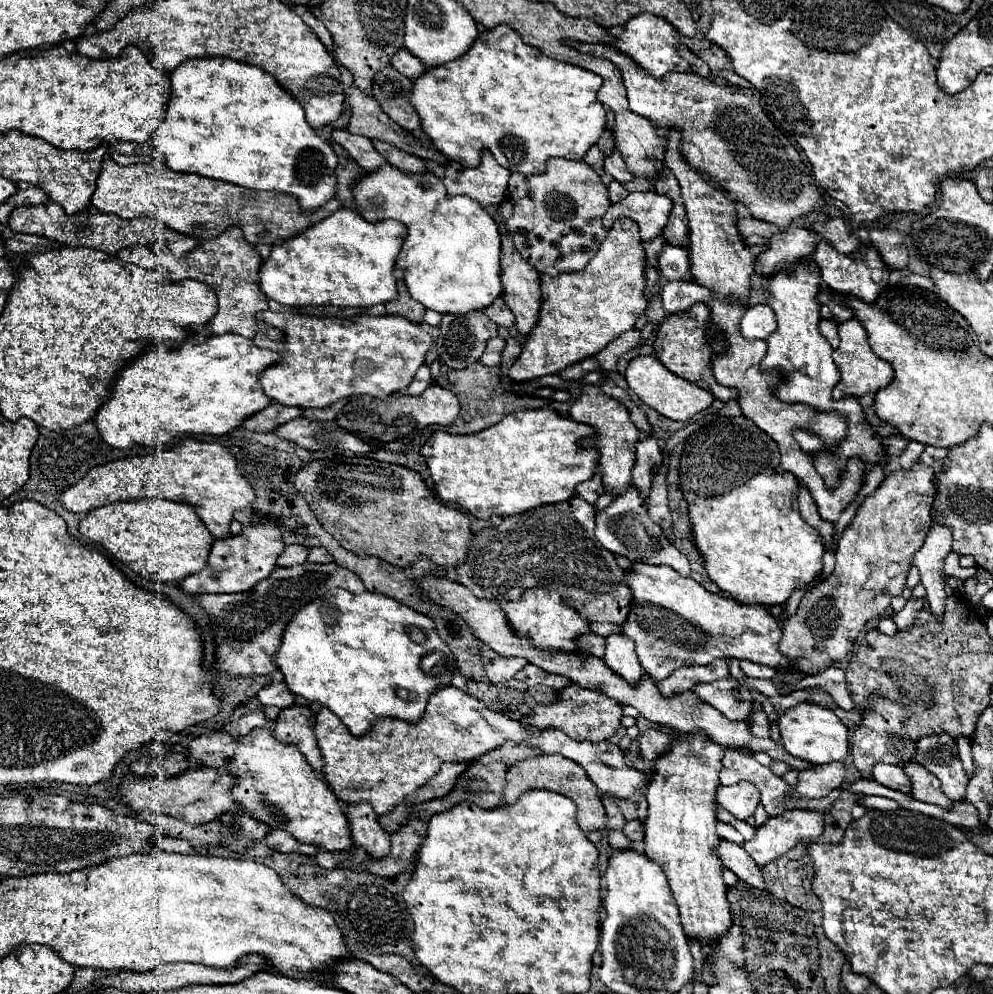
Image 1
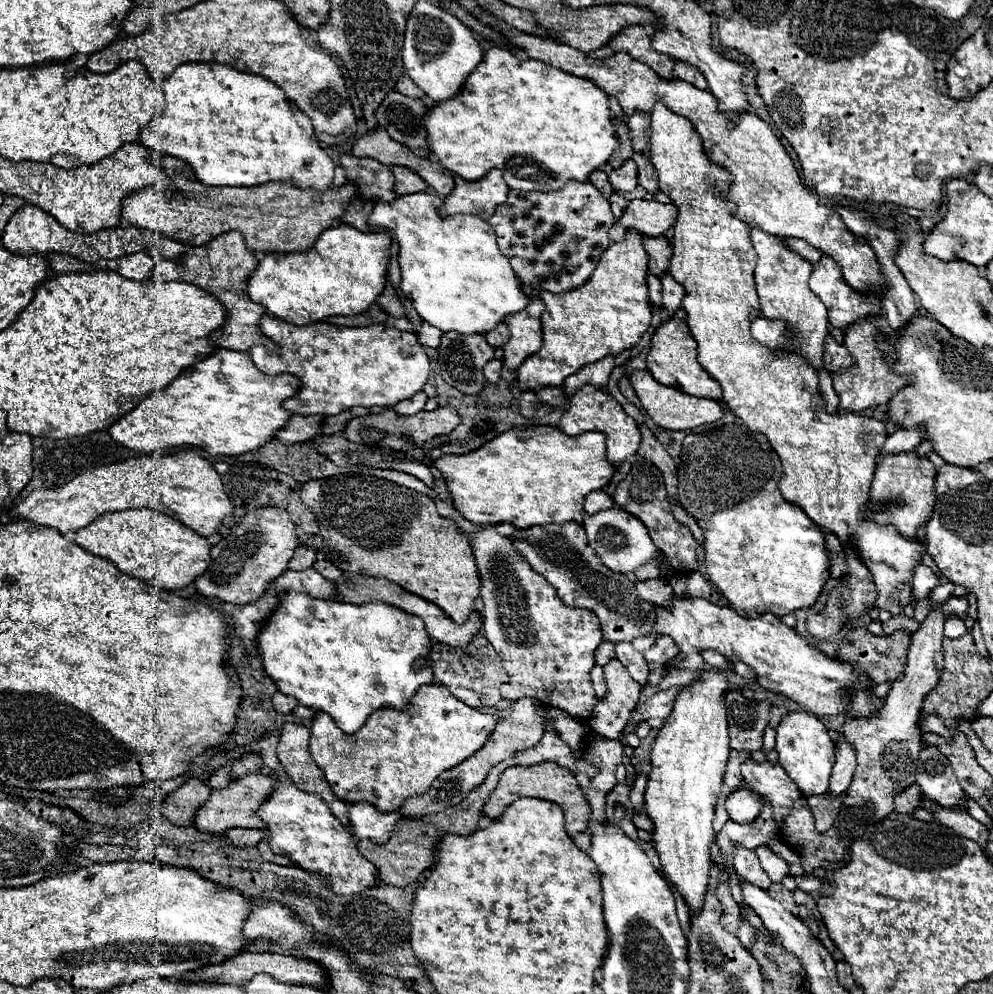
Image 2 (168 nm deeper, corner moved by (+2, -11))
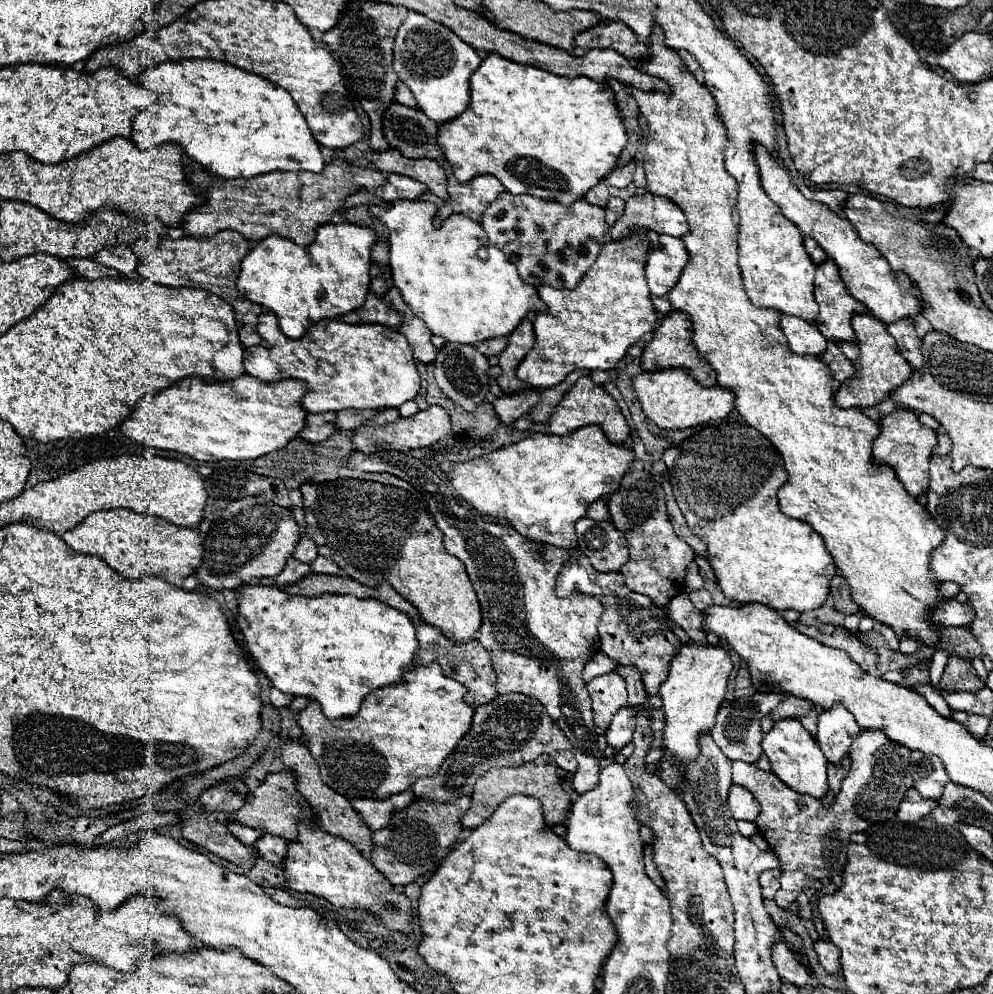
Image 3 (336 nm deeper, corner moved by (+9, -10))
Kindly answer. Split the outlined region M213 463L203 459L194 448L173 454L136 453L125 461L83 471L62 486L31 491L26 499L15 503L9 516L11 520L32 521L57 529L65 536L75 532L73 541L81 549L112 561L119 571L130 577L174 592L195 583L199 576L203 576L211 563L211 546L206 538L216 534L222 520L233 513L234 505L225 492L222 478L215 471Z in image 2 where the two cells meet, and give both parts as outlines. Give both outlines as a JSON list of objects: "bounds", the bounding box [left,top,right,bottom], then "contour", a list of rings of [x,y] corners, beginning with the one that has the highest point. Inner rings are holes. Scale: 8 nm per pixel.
[{"bounds":[9,448,234,537],"contour":[[[194,448],[173,454],[136,453],[125,461],[83,471],[62,486],[31,491],[26,499],[15,503],[9,516],[11,520],[32,521],[57,529],[66,536],[87,527],[104,513],[149,508],[177,519],[202,537],[210,537],[234,509],[213,463],[203,459]]]},{"bounds":[73,508,211,592],"contour":[[[149,508],[104,513],[75,533],[73,541],[81,549],[112,561],[119,571],[130,577],[168,592],[195,583],[211,563],[211,546],[207,537],[202,537],[177,519]]]}]

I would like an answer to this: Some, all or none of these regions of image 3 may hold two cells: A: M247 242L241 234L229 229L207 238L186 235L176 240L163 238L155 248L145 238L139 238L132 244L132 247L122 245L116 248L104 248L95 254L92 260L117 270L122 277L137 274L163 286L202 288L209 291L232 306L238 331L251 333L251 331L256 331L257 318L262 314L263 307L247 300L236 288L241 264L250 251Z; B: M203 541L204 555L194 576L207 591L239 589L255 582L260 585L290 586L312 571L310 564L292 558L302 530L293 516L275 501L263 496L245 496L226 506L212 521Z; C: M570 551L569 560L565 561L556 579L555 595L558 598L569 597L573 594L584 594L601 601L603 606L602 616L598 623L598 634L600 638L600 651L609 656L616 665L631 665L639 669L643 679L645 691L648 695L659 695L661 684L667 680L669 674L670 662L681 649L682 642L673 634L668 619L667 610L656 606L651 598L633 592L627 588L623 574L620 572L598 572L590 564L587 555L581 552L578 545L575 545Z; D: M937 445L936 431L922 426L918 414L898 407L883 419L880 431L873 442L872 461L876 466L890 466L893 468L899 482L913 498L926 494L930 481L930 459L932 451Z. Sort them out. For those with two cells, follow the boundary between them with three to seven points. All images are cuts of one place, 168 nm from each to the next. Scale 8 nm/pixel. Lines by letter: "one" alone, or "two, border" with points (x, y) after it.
A: two, border (132, 247), (132, 251), (137, 258), (136, 273)
B: two, border (291, 557), (276, 575), (265, 576), (257, 581)
C: one
D: one

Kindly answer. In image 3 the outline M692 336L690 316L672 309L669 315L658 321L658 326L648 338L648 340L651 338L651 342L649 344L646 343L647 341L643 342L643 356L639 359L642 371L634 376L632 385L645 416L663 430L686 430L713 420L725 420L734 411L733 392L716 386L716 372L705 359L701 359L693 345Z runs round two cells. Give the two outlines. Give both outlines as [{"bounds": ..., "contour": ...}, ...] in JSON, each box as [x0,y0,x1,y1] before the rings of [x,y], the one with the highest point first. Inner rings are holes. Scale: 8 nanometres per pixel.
[{"bounds":[639,309,716,388],"contour":[[[672,309],[669,315],[665,315],[663,320],[658,321],[658,326],[648,338],[648,340],[651,338],[651,342],[649,344],[646,343],[647,341],[643,342],[643,356],[639,359],[640,369],[644,372],[660,372],[668,368],[682,368],[687,370],[700,386],[706,388],[716,386],[716,372],[705,359],[701,359],[693,345],[692,336],[690,316],[685,312]]]},{"bounds":[632,368,734,430],"contour":[[[668,368],[660,372],[641,371],[632,379],[632,385],[645,416],[663,430],[686,430],[713,420],[725,420],[734,411],[733,392],[720,386],[700,386],[682,368]]]}]

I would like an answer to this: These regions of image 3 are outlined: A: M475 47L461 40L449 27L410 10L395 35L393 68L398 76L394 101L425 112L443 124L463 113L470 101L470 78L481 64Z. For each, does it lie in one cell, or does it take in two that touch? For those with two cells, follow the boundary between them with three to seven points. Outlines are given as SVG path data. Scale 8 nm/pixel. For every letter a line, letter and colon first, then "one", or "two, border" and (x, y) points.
A: two, border (398, 81), (402, 81), (406, 85), (418, 106)

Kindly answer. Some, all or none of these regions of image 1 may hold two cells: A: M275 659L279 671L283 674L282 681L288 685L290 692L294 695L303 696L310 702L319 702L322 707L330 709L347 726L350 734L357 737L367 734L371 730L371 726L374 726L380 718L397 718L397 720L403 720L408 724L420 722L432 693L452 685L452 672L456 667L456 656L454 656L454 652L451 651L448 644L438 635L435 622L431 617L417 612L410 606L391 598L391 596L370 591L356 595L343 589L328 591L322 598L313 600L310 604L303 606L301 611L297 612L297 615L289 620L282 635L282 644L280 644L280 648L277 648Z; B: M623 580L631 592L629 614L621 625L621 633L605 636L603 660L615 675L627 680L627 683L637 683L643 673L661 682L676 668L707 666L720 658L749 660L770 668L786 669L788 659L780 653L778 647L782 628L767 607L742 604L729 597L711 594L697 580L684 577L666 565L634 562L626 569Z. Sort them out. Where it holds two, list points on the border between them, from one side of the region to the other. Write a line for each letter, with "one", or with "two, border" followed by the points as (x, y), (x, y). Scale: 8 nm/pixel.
A: one
B: two, border (621, 633), (624, 633), (632, 640), (638, 663), (643, 672)

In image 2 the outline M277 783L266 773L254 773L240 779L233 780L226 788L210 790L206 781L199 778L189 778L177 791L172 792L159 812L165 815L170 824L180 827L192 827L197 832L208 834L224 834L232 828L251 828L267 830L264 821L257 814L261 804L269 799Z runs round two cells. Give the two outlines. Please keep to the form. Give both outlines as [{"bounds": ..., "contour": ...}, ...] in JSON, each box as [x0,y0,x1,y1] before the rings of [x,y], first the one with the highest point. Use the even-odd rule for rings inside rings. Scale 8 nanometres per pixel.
[{"bounds":[195,773,277,834],"contour":[[[254,773],[233,780],[226,788],[211,790],[208,802],[199,807],[195,817],[195,830],[208,834],[224,834],[232,828],[267,830],[264,821],[257,814],[261,804],[269,799],[277,783],[266,773]]]},{"bounds":[159,778,211,828],"contour":[[[189,778],[188,782],[165,798],[159,812],[176,827],[195,828],[194,820],[198,808],[208,802],[209,795],[211,795],[211,790],[206,781],[201,781],[199,778]]]}]

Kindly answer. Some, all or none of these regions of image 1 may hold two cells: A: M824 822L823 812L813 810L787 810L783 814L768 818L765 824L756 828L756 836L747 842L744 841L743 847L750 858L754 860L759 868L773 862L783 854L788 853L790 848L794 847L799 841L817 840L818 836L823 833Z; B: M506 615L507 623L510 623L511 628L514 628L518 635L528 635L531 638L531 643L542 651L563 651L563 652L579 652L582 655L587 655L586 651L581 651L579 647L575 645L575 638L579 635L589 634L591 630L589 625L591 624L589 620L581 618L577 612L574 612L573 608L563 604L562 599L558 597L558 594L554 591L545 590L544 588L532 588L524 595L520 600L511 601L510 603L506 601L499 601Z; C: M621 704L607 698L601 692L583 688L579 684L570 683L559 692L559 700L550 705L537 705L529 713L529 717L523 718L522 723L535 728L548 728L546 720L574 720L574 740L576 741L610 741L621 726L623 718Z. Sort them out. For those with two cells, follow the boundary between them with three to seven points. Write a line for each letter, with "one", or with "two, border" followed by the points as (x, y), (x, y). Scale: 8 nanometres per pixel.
A: one
B: one
C: one

